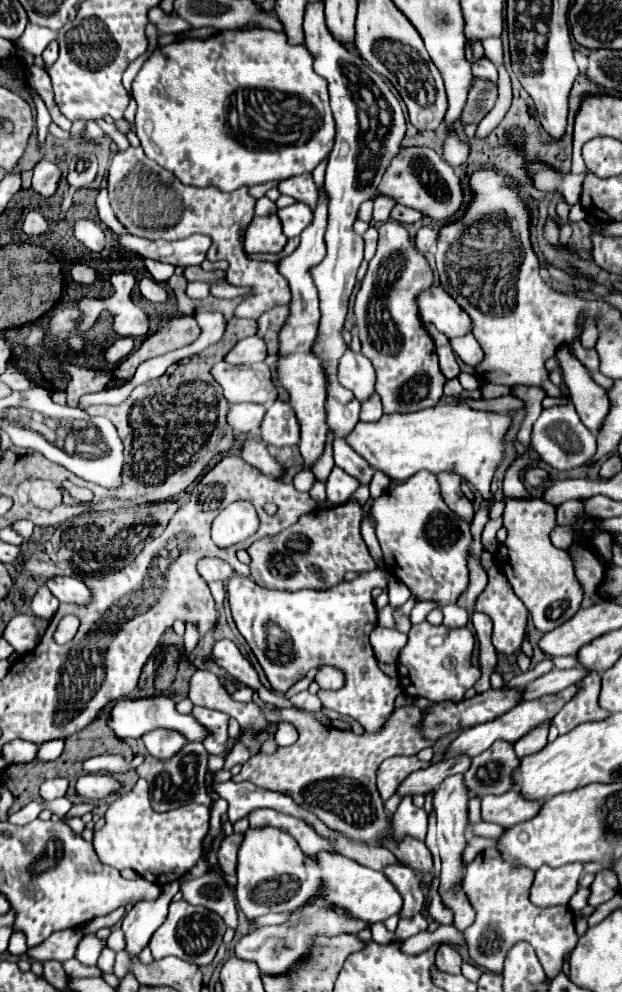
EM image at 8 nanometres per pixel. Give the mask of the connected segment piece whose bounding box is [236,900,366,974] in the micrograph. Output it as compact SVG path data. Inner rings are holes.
M316 900L316 902L296 910L292 914L292 918L286 924L282 924L282 926L262 926L258 930L248 932L236 944L236 956L242 958L242 960L256 962L260 972L278 974L278 972L286 972L296 960L300 960L300 956L304 956L308 952L308 948L310 948L308 944L312 944L312 936L314 934L326 934L326 936L334 936L334 934L340 934L340 932L356 934L362 928L366 928L364 922L338 916L336 912L332 912L328 908L328 904L324 900Z

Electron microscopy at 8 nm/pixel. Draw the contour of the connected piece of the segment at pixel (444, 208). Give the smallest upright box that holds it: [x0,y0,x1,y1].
[378,146,464,222]

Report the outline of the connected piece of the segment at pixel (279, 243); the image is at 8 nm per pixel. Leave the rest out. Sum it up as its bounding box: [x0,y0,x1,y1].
[246,216,286,254]

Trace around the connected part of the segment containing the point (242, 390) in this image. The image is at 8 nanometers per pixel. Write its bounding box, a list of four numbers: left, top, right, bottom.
[210,362,276,404]

